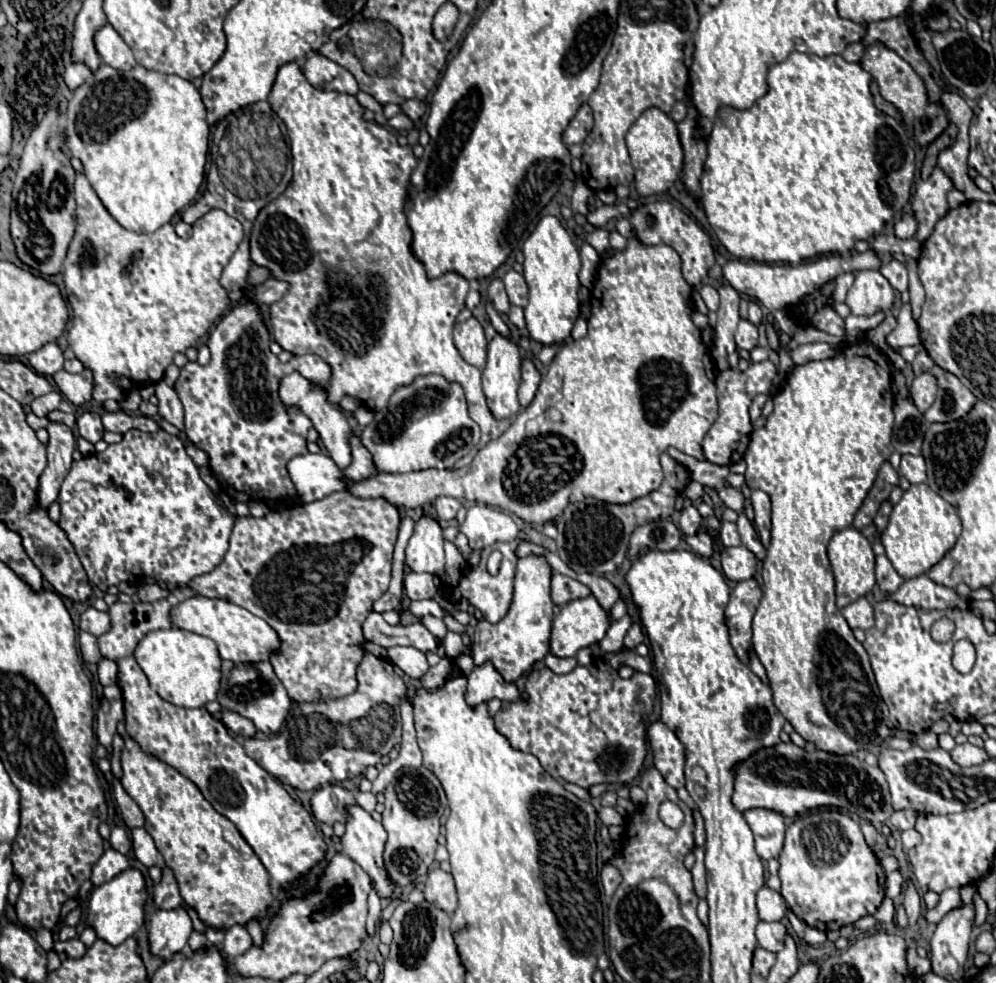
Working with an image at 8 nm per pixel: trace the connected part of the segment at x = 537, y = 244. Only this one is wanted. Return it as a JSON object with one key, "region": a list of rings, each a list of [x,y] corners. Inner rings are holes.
{"region":[[[544,216],[536,224],[534,232],[526,238],[524,246],[524,278],[530,288],[528,306],[524,308],[526,328],[530,336],[542,344],[564,342],[570,338],[570,330],[578,318],[578,272],[580,256],[568,230],[556,216]]]}

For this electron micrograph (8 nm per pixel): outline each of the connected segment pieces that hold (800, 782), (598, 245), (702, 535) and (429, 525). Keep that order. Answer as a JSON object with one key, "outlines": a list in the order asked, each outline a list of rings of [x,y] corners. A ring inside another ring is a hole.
{"outlines":[[[[792,742],[760,748],[734,766],[732,804],[740,812],[768,808],[790,818],[810,808],[836,806],[872,824],[884,824],[894,812],[888,784],[880,768],[868,766],[854,754],[830,754],[824,750],[806,752]]],[[[594,228],[592,232],[586,234],[586,242],[588,242],[590,246],[594,246],[598,254],[604,254],[604,252],[608,250],[608,230],[604,230],[604,228]]],[[[698,532],[698,534],[692,534],[692,536],[684,536],[684,540],[690,544],[690,548],[704,556],[704,558],[710,558],[714,548],[712,548],[712,538],[706,534],[706,532]]],[[[420,518],[406,546],[406,564],[414,572],[444,574],[444,538],[442,528],[432,518]]]]}

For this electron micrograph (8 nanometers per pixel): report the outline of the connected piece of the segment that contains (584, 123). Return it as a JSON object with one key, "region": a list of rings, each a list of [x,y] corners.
{"region":[[[582,104],[578,114],[570,120],[566,132],[564,132],[564,144],[572,146],[572,144],[582,144],[586,140],[586,136],[590,134],[594,126],[594,118],[592,118],[592,110],[588,104]]]}

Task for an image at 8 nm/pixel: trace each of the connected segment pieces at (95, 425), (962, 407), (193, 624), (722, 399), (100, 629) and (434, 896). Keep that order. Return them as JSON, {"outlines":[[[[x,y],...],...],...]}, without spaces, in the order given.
{"outlines":[[[[84,412],[80,418],[78,418],[78,432],[84,440],[96,444],[98,440],[102,440],[102,434],[104,434],[104,428],[102,428],[102,422],[100,422],[100,414],[94,414],[94,412]]],[[[926,350],[918,352],[918,356],[912,362],[912,369],[916,376],[928,372],[936,378],[938,394],[936,394],[936,402],[924,414],[926,420],[952,422],[968,414],[968,410],[974,406],[976,396],[952,372],[946,372],[938,364],[934,364],[934,360],[928,356]]],[[[192,596],[170,610],[170,620],[176,628],[188,630],[200,636],[206,636],[216,642],[220,658],[232,662],[260,662],[268,660],[272,650],[278,650],[280,640],[278,634],[258,616],[248,612],[242,606],[236,606],[228,600],[212,600],[206,596]]],[[[764,360],[760,364],[750,364],[744,372],[726,370],[722,374],[718,374],[718,378],[716,378],[718,406],[720,406],[718,420],[712,424],[712,428],[708,430],[708,434],[702,442],[702,452],[708,462],[720,464],[720,466],[730,466],[730,464],[742,460],[742,456],[748,448],[748,442],[750,442],[750,434],[752,434],[748,408],[756,394],[762,394],[762,392],[768,394],[774,376],[776,376],[776,366],[770,360]]],[[[88,606],[80,616],[80,630],[86,630],[94,636],[104,634],[110,628],[110,616],[106,612],[98,612],[96,608]]],[[[440,868],[430,870],[428,878],[426,878],[424,898],[426,898],[426,902],[434,904],[436,908],[452,914],[456,910],[456,888],[454,888],[452,874],[448,874]]]]}

